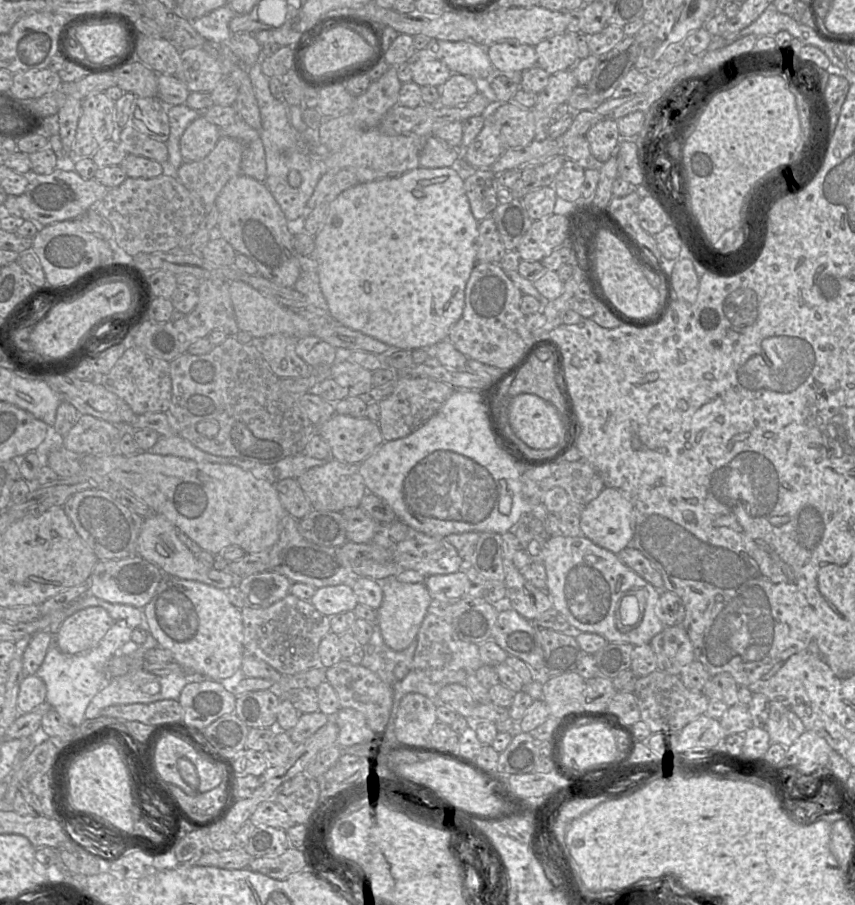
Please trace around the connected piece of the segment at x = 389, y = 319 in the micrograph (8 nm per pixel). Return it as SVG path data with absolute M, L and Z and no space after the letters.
M456 167L416 168L396 177L358 183L329 203L329 212L320 232L314 237L320 288L332 318L343 326L371 336L401 350L426 349L446 340L451 327L462 315L465 286L477 260L476 239L479 221L474 217L464 188L465 175Z

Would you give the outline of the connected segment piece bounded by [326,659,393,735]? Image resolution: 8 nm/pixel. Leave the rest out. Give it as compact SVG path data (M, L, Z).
M347 659L326 669L326 681L337 693L340 707L361 712L367 725L376 735L382 735L389 721L393 704L392 688L374 672L362 665L353 665Z

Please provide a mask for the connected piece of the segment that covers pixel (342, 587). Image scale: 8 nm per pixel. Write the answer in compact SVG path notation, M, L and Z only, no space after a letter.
M350 583L318 588L309 602L320 613L329 617L353 612L359 604Z

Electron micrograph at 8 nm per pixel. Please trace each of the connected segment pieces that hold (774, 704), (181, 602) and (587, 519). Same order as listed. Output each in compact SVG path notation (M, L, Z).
M770 701L769 717L765 723L771 743L790 747L805 731L800 718L788 707L777 701Z
M161 572L158 588L142 611L145 617L145 629L157 640L158 647L172 652L175 661L185 671L195 671L207 679L219 682L246 678L241 676L241 665L245 656L241 610L232 605L225 590Z
M604 487L595 499L581 509L580 529L583 536L614 554L630 547L634 529L634 509L630 499L618 489Z

